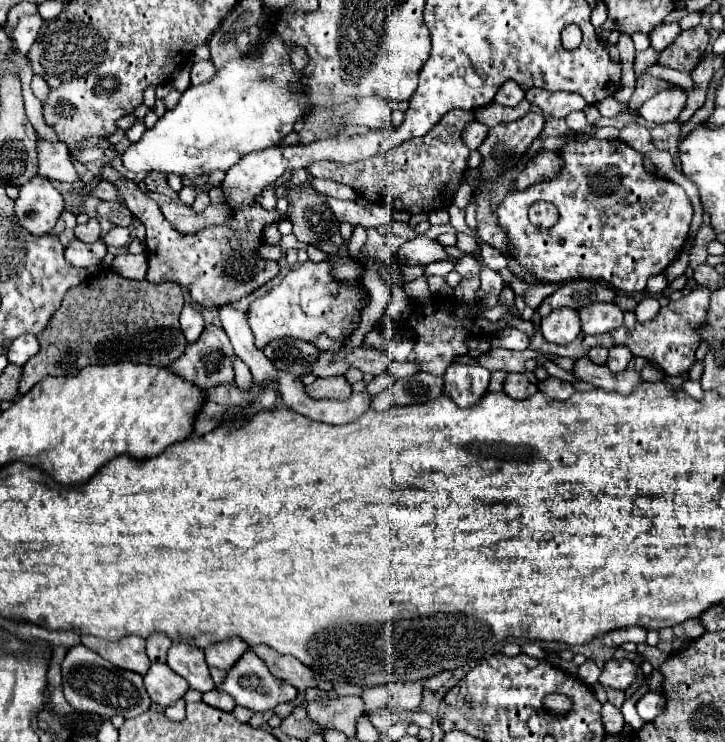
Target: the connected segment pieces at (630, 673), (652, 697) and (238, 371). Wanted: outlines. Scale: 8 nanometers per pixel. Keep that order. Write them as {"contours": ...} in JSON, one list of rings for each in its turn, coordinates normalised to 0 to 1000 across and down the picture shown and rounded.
{"contours":[[[[841,887],[841,889],[833,892],[825,922],[863,930],[874,916],[877,916],[877,895],[872,889],[866,889],[866,887],[855,887],[855,889]]],[[[891,933],[880,943],[877,957],[880,957],[880,962],[883,962],[883,968],[888,973],[899,973],[905,965],[910,965],[916,960],[916,951],[919,951],[916,935],[910,935],[910,933]]],[[[323,482],[320,493],[323,493],[323,504],[326,504],[323,515],[328,515],[328,520],[331,520],[331,523],[345,523],[345,518],[348,518],[345,496],[339,496],[339,491],[337,491],[334,485],[328,485],[328,482]]]]}

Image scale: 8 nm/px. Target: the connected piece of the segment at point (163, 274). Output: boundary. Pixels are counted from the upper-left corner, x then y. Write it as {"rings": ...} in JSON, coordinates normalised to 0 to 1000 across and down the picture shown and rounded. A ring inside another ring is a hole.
{"rings":[[[143,224],[138,237],[143,243],[157,245],[168,267],[177,278],[177,283],[193,294],[201,305],[201,348],[204,348],[204,369],[201,375],[207,380],[229,380],[240,377],[248,385],[257,385],[265,404],[276,410],[279,415],[303,415],[312,410],[320,410],[342,396],[348,396],[353,388],[367,383],[370,377],[381,375],[386,361],[378,350],[361,350],[356,345],[356,334],[364,318],[364,307],[370,302],[381,302],[383,294],[392,292],[381,280],[367,283],[353,270],[345,275],[317,275],[312,272],[317,291],[309,302],[281,307],[270,315],[248,315],[234,305],[234,299],[221,286],[221,278],[215,270],[204,267],[190,256],[190,251],[182,243],[174,243],[152,224]]]}

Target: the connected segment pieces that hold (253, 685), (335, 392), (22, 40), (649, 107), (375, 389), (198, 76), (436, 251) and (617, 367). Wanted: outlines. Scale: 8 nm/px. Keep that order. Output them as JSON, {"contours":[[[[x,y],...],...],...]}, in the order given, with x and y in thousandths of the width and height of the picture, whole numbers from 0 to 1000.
{"contours":[[[[345,876],[337,879],[334,887],[312,906],[309,919],[303,925],[298,925],[298,930],[317,935],[328,951],[337,951],[348,960],[370,960],[370,957],[378,957],[383,949],[403,946],[408,941],[408,927],[403,922],[397,922],[394,916],[386,916],[386,914],[375,911],[375,919],[372,919],[372,903]]],[[[474,507],[436,509],[428,520],[422,520],[422,531],[433,539],[477,539],[483,528],[483,518],[474,512]]],[[[47,19],[47,22],[30,22],[17,43],[17,51],[25,62],[25,70],[28,73],[36,73],[41,67],[41,59],[47,59],[50,54],[50,46],[52,46],[52,38],[58,35],[58,24],[55,19]]],[[[927,116],[921,121],[908,124],[894,137],[888,137],[880,154],[897,164],[930,164],[943,148],[946,135],[949,135],[949,124],[938,116]]],[[[527,504],[527,507],[519,507],[508,520],[505,520],[505,528],[510,534],[519,534],[521,528],[527,528],[530,523],[535,523],[538,518],[543,518],[543,509],[538,504]]],[[[276,81],[265,86],[265,113],[281,113],[284,108],[290,108],[290,102],[295,102],[298,92],[290,81]]],[[[577,318],[568,326],[560,326],[549,337],[549,345],[552,345],[552,350],[557,350],[560,358],[574,358],[574,356],[588,358],[593,353],[615,348],[615,340],[601,323],[593,323],[588,318]]],[[[844,466],[839,485],[836,485],[836,493],[844,501],[858,501],[858,499],[863,499],[869,485],[872,485],[872,474],[866,466]]]]}

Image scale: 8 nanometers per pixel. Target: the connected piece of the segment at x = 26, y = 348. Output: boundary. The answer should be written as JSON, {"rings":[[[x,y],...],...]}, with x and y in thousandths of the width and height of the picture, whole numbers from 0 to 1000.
{"rings":[[[36,450],[36,453],[25,453],[14,472],[11,472],[11,485],[25,491],[25,493],[33,493],[50,474],[55,472],[55,461],[47,450]]]}

